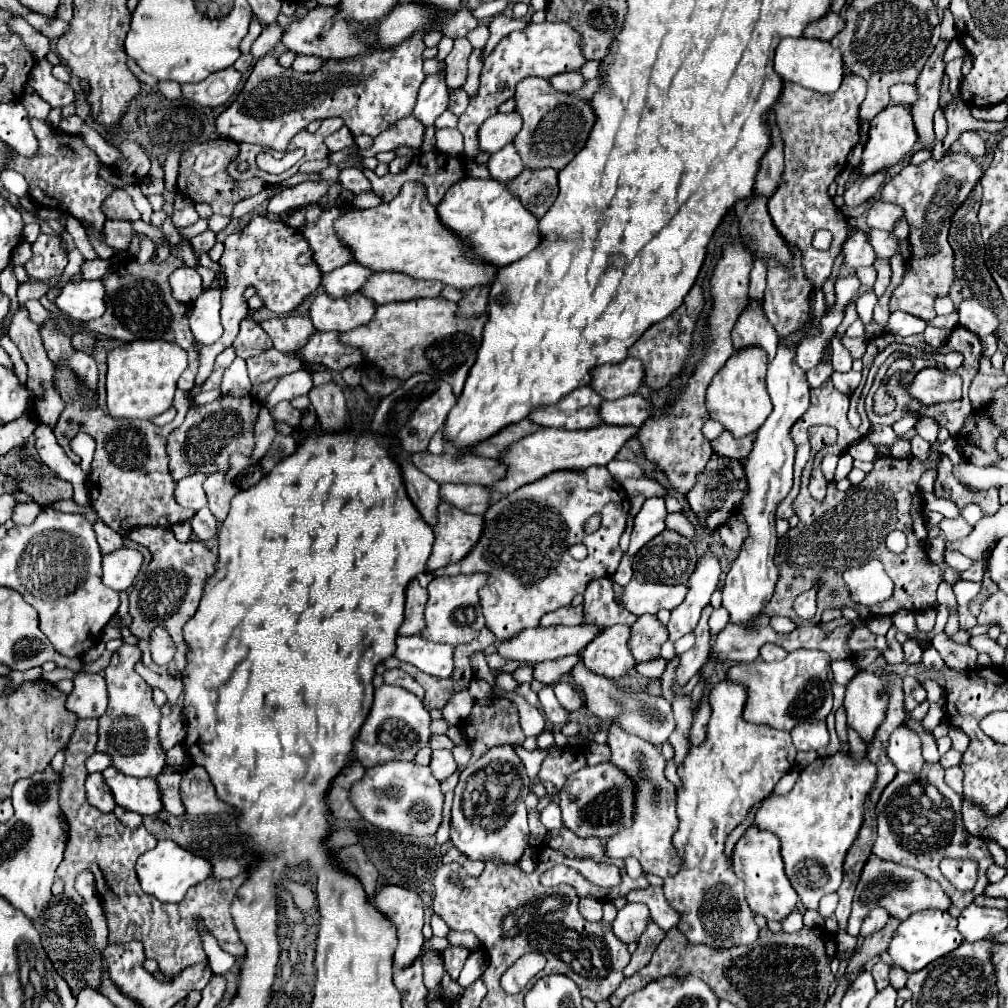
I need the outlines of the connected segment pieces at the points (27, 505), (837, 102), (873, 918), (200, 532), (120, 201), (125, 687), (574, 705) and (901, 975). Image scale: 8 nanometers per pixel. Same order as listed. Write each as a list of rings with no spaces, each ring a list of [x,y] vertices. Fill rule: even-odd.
[[[19,502],[13,510],[11,520],[15,524],[31,524],[35,520],[35,516],[41,512],[41,506],[35,502]]]
[[[845,76],[841,88],[833,94],[809,92],[799,84],[785,82],[781,100],[775,106],[777,124],[781,128],[781,138],[785,144],[785,172],[783,182],[777,188],[775,196],[771,196],[767,208],[773,220],[775,230],[783,236],[783,240],[801,252],[801,266],[805,270],[807,280],[813,288],[821,288],[833,270],[833,260],[839,254],[839,248],[847,240],[847,218],[833,204],[827,194],[829,184],[835,176],[845,168],[847,154],[859,140],[858,108],[867,92],[867,83],[860,76]],[[817,230],[829,230],[833,234],[833,242],[829,250],[815,250],[811,240]]]
[[[873,908],[873,910],[867,914],[867,918],[863,920],[859,936],[867,938],[869,934],[873,934],[873,932],[877,932],[877,930],[883,930],[885,924],[887,924],[887,920],[889,920],[889,914],[887,914],[883,908]]]
[[[201,508],[195,512],[195,516],[191,518],[191,528],[193,534],[201,541],[207,541],[215,536],[217,532],[217,520],[215,516],[211,516],[209,508]]]
[[[115,188],[111,196],[107,196],[101,208],[109,220],[139,220],[141,218],[139,210],[131,202],[131,196],[119,188]]]
[[[123,644],[111,658],[111,664],[105,670],[109,706],[107,712],[99,718],[99,740],[97,752],[111,756],[111,766],[125,776],[135,778],[153,778],[165,768],[165,752],[159,742],[159,720],[161,710],[153,704],[151,688],[135,672],[135,664],[141,660],[137,646]]]
[[[565,680],[555,684],[555,696],[563,704],[563,708],[567,708],[567,712],[579,710],[583,706],[583,702],[585,702],[583,692],[579,688],[575,688],[575,684],[565,682]]]
[[[897,966],[891,968],[891,986],[893,988],[905,988],[907,978],[909,978],[909,974],[903,968],[897,968]]]

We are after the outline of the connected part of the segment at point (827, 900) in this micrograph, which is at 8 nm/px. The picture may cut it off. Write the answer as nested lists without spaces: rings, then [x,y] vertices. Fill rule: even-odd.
[[[837,892],[823,896],[823,900],[821,900],[821,904],[819,904],[819,914],[821,914],[821,916],[825,916],[825,918],[827,918],[827,916],[831,916],[831,914],[835,912],[835,908],[837,908],[837,900],[839,900]]]

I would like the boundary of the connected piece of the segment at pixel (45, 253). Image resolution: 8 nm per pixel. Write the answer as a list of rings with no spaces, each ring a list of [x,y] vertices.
[[[41,234],[33,242],[33,256],[25,262],[25,270],[33,280],[49,280],[63,274],[67,266],[67,254],[61,248],[59,238]]]

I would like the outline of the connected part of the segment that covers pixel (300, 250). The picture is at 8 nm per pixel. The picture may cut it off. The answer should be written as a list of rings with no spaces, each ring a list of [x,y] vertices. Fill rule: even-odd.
[[[253,216],[243,230],[225,238],[225,252],[219,264],[223,266],[227,276],[227,282],[221,288],[221,322],[225,332],[219,342],[211,344],[211,348],[203,348],[201,344],[197,344],[201,354],[201,366],[199,366],[195,386],[201,386],[207,380],[207,376],[213,370],[213,362],[217,354],[233,344],[239,326],[231,326],[231,322],[237,324],[245,318],[243,290],[247,286],[253,286],[257,290],[257,296],[261,296],[265,308],[269,308],[275,314],[291,312],[321,286],[321,272],[319,268],[315,268],[315,264],[311,264],[311,248],[307,248],[303,234],[283,222],[273,222],[263,216]]]

